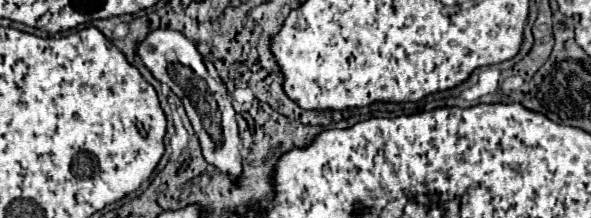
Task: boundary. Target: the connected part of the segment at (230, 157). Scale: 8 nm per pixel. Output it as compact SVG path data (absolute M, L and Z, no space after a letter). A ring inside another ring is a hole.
M176 30L150 32L146 40L138 46L138 56L142 58L144 66L152 72L152 76L162 84L168 84L168 88L182 100L186 114L194 126L194 132L200 140L206 162L214 164L220 172L226 172L232 180L236 180L242 172L236 112L216 68L210 62L206 66L196 46Z

